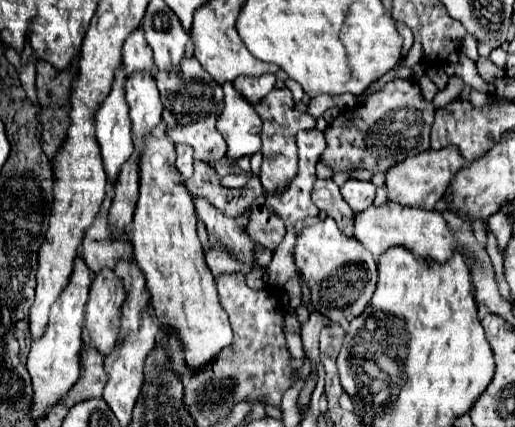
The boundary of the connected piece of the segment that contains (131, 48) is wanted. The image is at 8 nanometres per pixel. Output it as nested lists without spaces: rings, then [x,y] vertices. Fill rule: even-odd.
[[[142,25],[138,29],[134,29],[128,39],[124,41],[122,47],[122,61],[126,65],[126,75],[134,73],[136,69],[144,71],[144,69],[152,69],[154,61],[152,61],[152,49],[144,39],[144,29]]]

